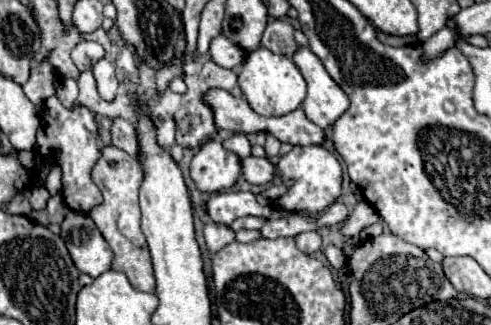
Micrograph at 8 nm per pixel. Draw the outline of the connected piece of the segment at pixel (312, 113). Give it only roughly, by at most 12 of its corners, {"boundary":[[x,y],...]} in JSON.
{"boundary":[[300,46],[292,60],[308,84],[302,102],[316,126],[348,110],[348,96],[320,58]]}

